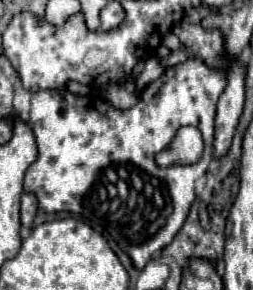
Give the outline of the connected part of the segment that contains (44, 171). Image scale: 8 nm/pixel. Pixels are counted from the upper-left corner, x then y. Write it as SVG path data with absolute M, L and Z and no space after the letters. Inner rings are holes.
M188 58L174 68L168 68L156 82L148 84L140 92L140 100L134 108L120 112L110 102L76 96L64 90L38 90L32 94L32 110L28 126L32 128L38 144L38 158L30 164L24 190L34 192L38 206L44 212L72 212L84 220L102 226L118 242L118 246L132 258L136 268L144 268L146 262L160 252L186 220L186 212L196 198L196 180L202 178L212 162L214 140L214 116L218 98L226 86L228 72L224 68L210 68L202 58ZM182 126L196 126L204 138L202 158L194 164L172 164L158 168L154 154L168 148Z

